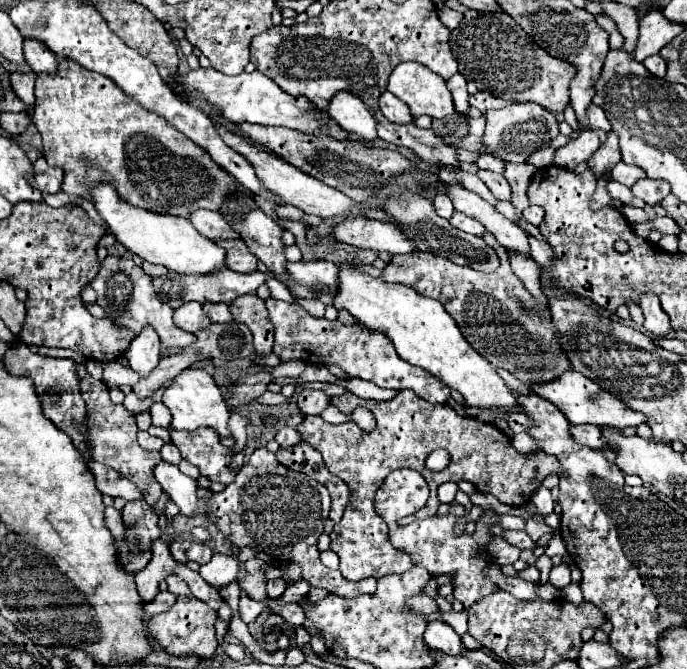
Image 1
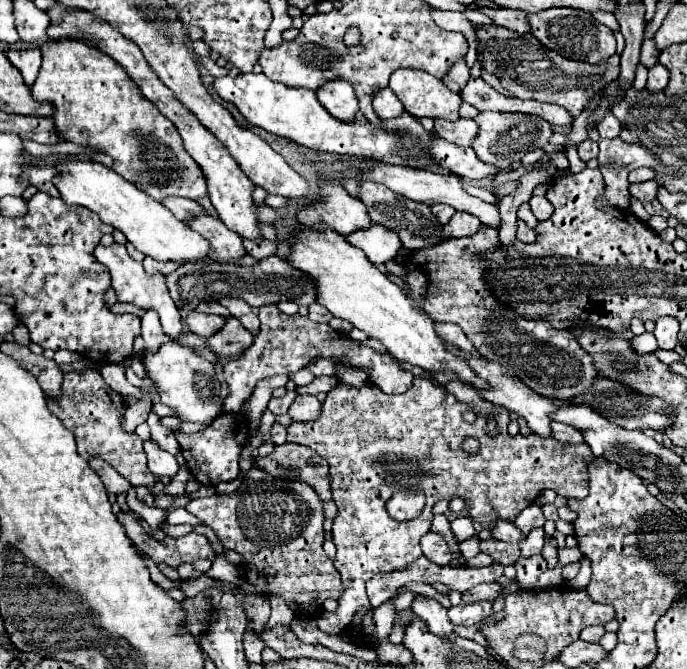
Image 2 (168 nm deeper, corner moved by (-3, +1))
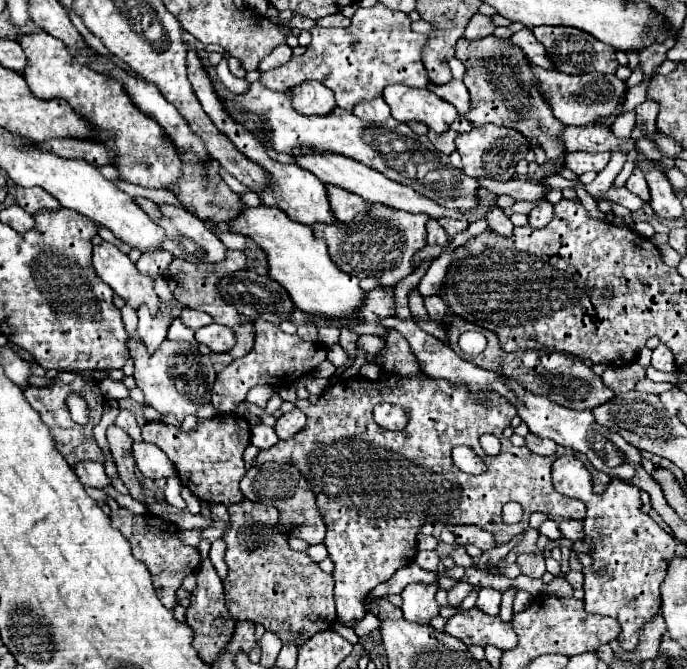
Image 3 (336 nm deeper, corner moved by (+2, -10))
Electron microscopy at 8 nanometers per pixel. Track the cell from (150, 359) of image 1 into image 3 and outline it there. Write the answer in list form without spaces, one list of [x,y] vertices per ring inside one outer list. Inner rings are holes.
[[[148,307],[138,309],[138,335],[148,347],[148,351],[156,351],[162,345],[162,341],[166,339],[168,325],[170,317],[166,313],[158,313],[156,317],[152,317]]]

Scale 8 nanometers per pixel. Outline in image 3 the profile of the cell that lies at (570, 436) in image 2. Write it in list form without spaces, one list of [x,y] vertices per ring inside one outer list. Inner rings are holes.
[[[534,433],[526,435],[526,445],[530,447],[530,451],[534,451],[538,455],[554,455],[558,449],[558,443],[554,443],[552,439],[540,439]]]

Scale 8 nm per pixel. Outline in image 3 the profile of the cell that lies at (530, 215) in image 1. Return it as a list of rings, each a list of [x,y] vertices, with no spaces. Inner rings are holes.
[[[548,201],[540,203],[538,207],[534,207],[530,211],[528,219],[530,219],[530,227],[534,227],[534,229],[546,227],[550,223],[550,219],[552,219],[552,203],[548,203]]]

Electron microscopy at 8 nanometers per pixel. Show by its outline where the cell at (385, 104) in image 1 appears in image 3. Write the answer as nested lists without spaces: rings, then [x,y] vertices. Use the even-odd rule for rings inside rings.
[[[382,97],[372,99],[372,101],[362,101],[354,107],[352,111],[356,117],[364,119],[364,121],[372,121],[372,123],[382,123],[390,117],[390,107],[386,105],[386,101]]]

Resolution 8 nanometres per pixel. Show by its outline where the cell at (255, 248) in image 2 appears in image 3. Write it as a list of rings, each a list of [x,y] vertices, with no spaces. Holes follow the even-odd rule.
[[[220,233],[218,237],[222,239],[222,243],[224,243],[228,249],[240,249],[240,251],[246,249],[246,237],[244,237],[244,235],[236,235],[236,233]]]

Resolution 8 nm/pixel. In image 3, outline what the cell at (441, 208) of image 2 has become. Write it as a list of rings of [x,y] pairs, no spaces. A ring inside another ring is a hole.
[[[428,219],[426,223],[426,233],[428,233],[428,243],[430,245],[436,245],[436,243],[446,243],[448,241],[448,235],[444,231],[444,227],[436,221],[436,219]]]

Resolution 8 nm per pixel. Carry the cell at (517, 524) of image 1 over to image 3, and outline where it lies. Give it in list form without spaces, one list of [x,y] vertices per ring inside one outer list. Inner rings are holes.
[[[528,553],[528,555],[520,555],[516,559],[516,565],[520,567],[522,575],[528,575],[528,577],[542,577],[546,573],[546,567],[544,567],[544,557],[538,557],[534,553]]]

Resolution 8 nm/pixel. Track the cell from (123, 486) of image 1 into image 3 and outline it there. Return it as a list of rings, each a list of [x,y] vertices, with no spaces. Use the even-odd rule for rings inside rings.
[[[82,461],[78,465],[74,465],[74,471],[80,479],[80,483],[84,487],[96,487],[96,489],[104,489],[110,485],[110,479],[104,471],[102,463],[92,463],[92,461]]]

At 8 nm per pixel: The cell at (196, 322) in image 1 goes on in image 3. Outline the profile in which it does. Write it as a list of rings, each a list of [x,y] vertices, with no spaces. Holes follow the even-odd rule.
[[[212,323],[196,331],[196,341],[210,347],[212,353],[224,353],[234,347],[234,331],[230,331],[224,325]]]

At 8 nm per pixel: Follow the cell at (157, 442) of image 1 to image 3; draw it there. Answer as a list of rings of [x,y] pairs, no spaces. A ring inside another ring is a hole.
[[[120,409],[120,415],[116,417],[116,425],[122,427],[134,441],[142,441],[140,427],[136,425],[136,421],[134,421],[134,413],[132,413],[132,411],[128,411],[128,409]]]

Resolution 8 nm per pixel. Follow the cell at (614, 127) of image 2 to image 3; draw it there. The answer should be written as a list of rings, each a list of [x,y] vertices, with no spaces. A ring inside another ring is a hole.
[[[586,151],[567,153],[564,164],[570,171],[574,171],[576,175],[582,175],[586,171],[602,171],[606,167],[606,163],[610,161],[610,153],[589,153]]]

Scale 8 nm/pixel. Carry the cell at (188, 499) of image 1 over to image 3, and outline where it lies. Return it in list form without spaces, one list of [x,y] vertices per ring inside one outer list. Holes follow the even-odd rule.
[[[134,443],[132,445],[132,453],[136,459],[138,469],[142,471],[144,477],[150,479],[160,479],[160,477],[168,477],[174,469],[174,465],[170,463],[170,459],[166,457],[164,451],[160,451],[156,445],[152,443]]]

